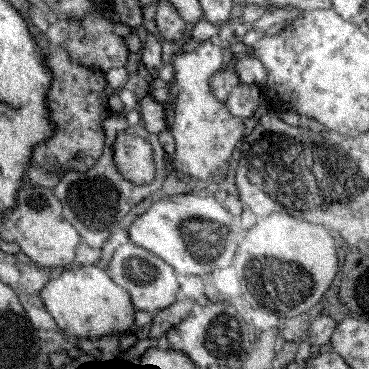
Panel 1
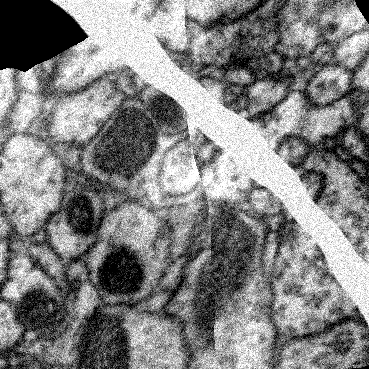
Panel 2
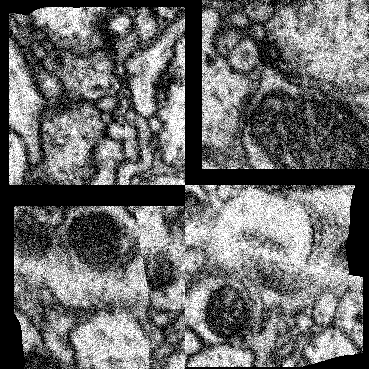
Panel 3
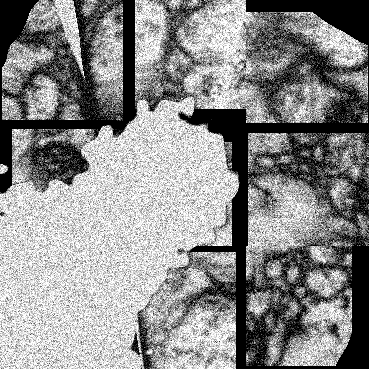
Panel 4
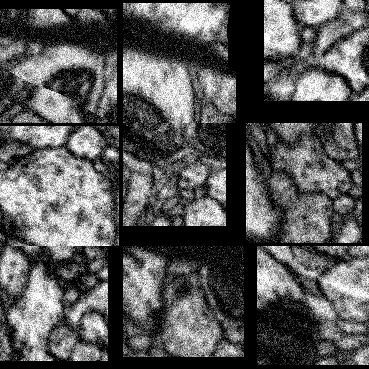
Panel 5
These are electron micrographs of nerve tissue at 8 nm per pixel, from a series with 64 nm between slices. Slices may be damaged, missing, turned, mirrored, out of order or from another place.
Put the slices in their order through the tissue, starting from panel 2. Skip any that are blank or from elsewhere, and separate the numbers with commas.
2, 5, 1, 3, 4

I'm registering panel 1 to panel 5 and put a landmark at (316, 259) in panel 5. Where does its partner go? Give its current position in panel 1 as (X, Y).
(41, 273)

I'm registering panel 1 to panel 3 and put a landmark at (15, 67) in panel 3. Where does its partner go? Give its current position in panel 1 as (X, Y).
(16, 41)

